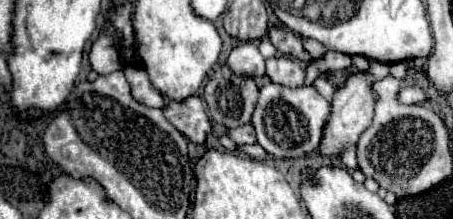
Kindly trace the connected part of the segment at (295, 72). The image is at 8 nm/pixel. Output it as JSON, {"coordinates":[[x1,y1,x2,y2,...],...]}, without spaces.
{"coordinates":[[272,57,266,59,266,75,272,83,286,87,302,87,304,85,304,69,296,59,290,57]]}

